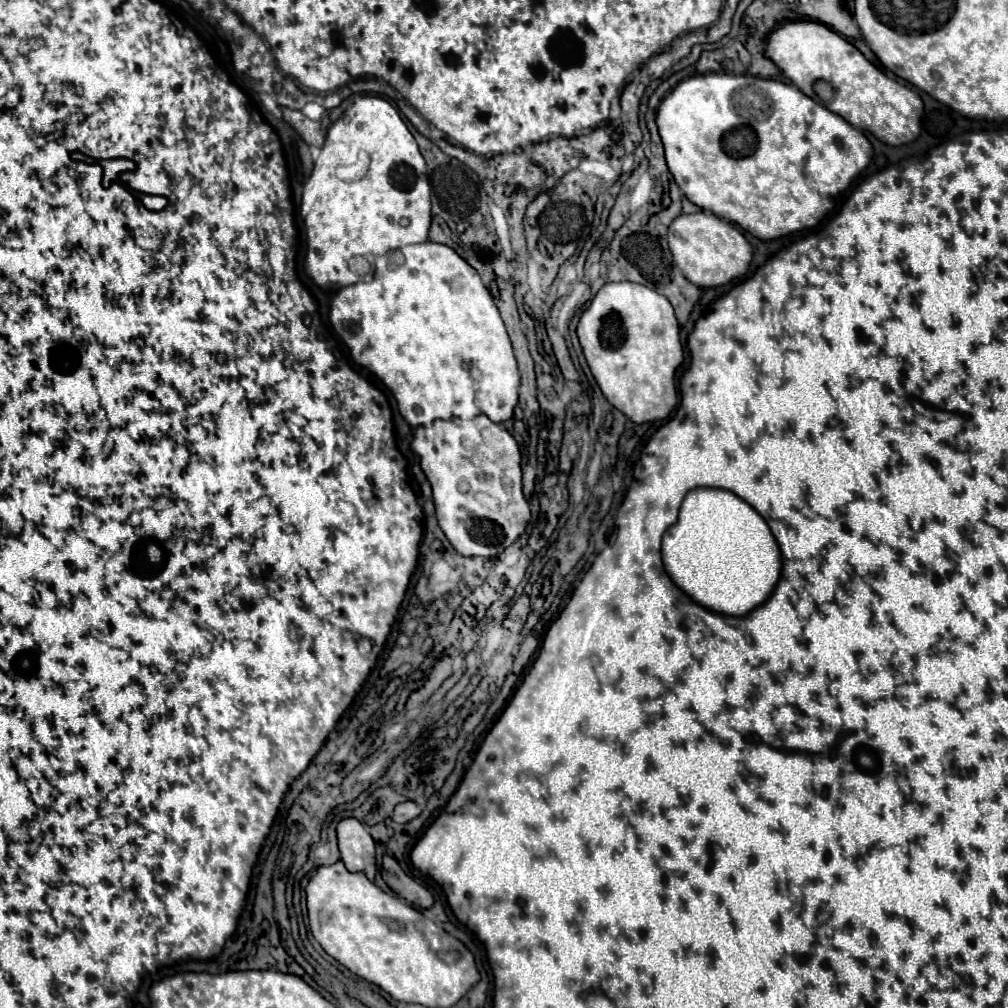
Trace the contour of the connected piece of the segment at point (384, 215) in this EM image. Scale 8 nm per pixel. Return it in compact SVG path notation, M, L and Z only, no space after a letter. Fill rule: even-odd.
M358 95L350 109L328 129L326 143L320 149L320 157L316 167L304 185L302 195L302 219L306 227L306 275L328 293L336 293L342 287L370 281L374 277L374 259L388 251L396 251L404 245L424 243L428 241L432 209L430 209L430 183L426 175L426 163L420 155L420 149L408 131L406 123L402 121L400 113L382 97L372 95ZM352 151L368 151L370 167L368 173L354 173L365 176L360 181L342 181L336 177L336 167L348 163L348 153ZM402 219L408 219L408 227L402 227Z

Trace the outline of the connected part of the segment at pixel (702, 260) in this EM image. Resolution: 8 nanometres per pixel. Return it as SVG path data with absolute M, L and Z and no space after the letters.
M698 211L692 215L678 215L668 227L668 247L674 263L680 267L684 277L698 287L720 287L736 277L746 275L752 261L752 245L744 233L710 211Z

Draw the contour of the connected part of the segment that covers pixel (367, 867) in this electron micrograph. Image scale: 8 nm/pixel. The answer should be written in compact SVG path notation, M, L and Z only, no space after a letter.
M344 819L336 825L338 849L342 863L352 873L366 873L368 879L376 873L376 843L368 833L368 827L358 819Z

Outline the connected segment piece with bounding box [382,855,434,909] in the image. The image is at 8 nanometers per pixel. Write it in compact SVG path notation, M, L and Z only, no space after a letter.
M384 855L382 859L382 879L386 881L386 885L402 899L406 899L408 903L420 907L420 909L428 909L432 907L434 899L430 895L430 891L422 885L418 885L414 879L410 879L402 869L400 865L396 863L394 857L390 855Z

